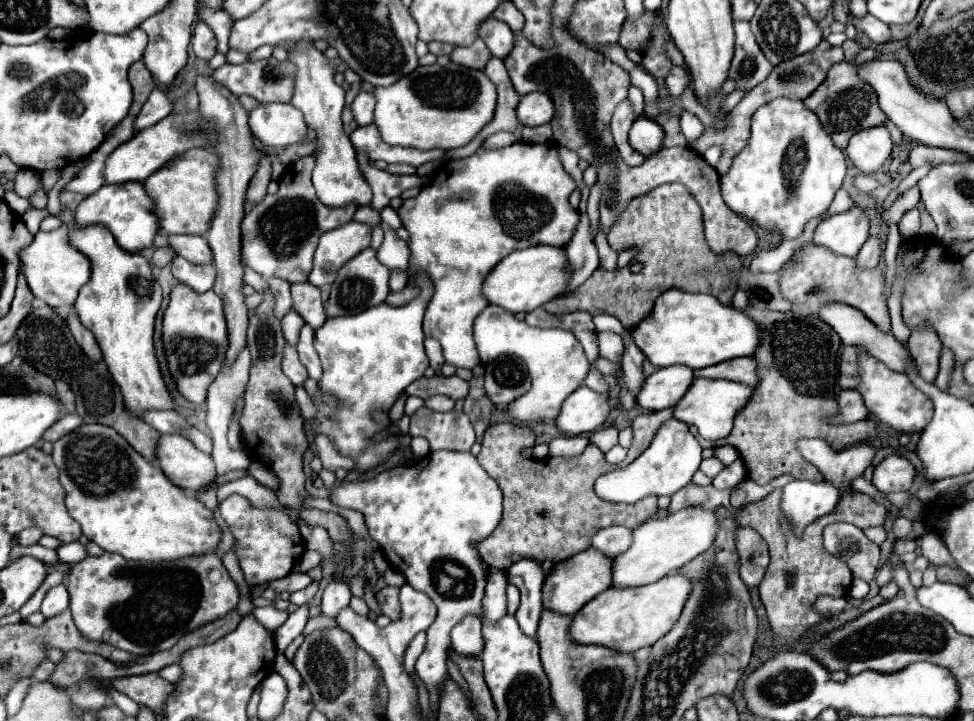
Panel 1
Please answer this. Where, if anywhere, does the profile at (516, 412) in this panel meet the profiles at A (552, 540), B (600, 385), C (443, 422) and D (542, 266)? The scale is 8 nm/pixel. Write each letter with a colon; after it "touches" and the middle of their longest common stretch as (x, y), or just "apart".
A: touches (521, 423)
B: touches (587, 374)
C: apart
D: touches (502, 308)

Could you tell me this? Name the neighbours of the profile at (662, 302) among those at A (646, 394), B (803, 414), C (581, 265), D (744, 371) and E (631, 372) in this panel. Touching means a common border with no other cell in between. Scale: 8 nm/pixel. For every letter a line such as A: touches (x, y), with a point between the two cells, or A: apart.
A: touches (677, 365)
B: touches (758, 333)
C: apart
D: touches (723, 361)
E: touches (637, 345)

